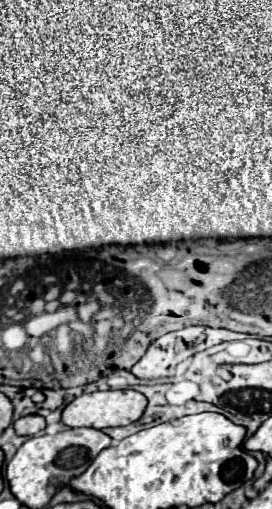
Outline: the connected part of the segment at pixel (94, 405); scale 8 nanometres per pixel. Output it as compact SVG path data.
M125 389L125 391L95 391L83 393L81 397L73 399L65 409L61 421L67 427L93 427L93 429L107 429L107 427L123 427L135 423L147 409L147 399L143 393Z

